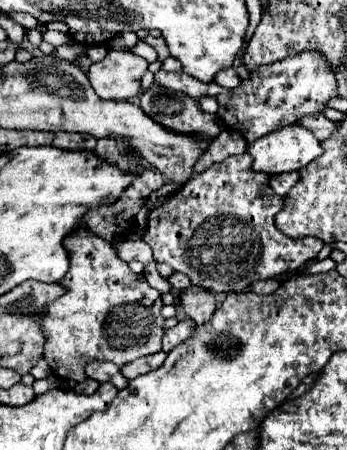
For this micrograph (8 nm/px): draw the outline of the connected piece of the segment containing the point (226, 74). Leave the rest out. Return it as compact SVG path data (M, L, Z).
M226 68L226 70L220 70L216 76L214 76L214 82L218 86L224 86L224 88L236 88L236 84L240 82L238 74L234 72L234 68Z

